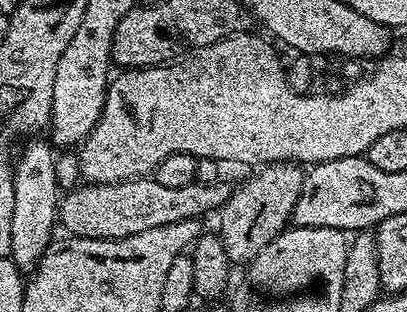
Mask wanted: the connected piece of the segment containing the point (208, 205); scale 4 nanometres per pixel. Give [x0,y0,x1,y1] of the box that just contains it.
[58,176,232,239]

